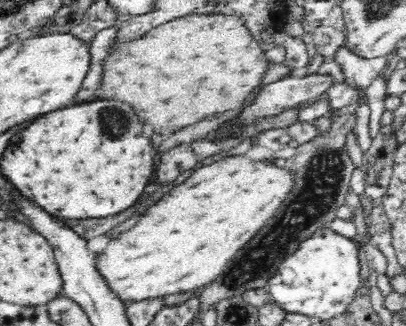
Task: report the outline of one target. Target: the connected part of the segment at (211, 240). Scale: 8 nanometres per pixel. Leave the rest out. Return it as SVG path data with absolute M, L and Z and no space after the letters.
M247 154L227 156L219 162L198 165L183 184L172 186L169 194L149 207L141 222L119 240L108 242L107 250L97 254L101 275L107 278L109 287L126 302L127 299L143 300L195 290L211 284L222 273L223 266L245 248L251 238L265 227L281 208L287 194L297 185L297 176L288 170L281 159L251 160Z

